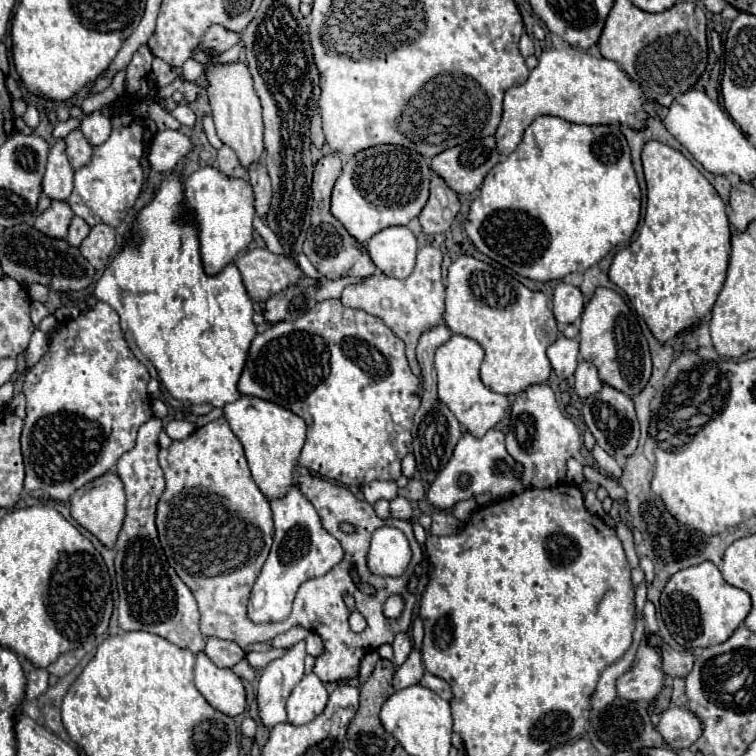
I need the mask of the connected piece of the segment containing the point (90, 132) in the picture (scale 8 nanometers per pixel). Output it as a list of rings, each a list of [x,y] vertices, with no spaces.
[[[102,111],[90,113],[90,115],[84,117],[82,123],[80,123],[80,131],[84,133],[84,137],[88,139],[90,145],[100,145],[100,143],[104,143],[104,141],[108,139],[108,135],[110,135],[110,129],[112,129],[110,119],[108,119]]]

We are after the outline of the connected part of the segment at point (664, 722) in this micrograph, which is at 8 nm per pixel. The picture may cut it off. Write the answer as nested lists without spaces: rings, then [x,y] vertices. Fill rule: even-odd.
[[[670,707],[662,713],[656,729],[670,749],[684,749],[700,739],[702,721],[686,707]]]

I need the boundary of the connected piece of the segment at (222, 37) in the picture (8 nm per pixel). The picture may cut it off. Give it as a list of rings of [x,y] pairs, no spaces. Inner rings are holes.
[[[212,25],[212,27],[206,31],[202,43],[198,45],[198,51],[196,51],[194,59],[200,61],[200,63],[206,63],[210,51],[220,51],[220,53],[224,53],[224,51],[228,51],[230,47],[234,47],[238,41],[240,41],[240,35],[238,35],[238,33],[232,33],[232,31],[224,29],[224,27]]]

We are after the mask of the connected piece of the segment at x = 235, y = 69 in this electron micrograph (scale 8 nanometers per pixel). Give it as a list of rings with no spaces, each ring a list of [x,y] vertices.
[[[226,63],[208,67],[208,97],[212,105],[212,117],[216,123],[216,133],[224,145],[232,147],[238,155],[242,167],[248,171],[250,165],[258,163],[264,155],[264,123],[260,99],[254,91],[250,71],[244,63]]]

